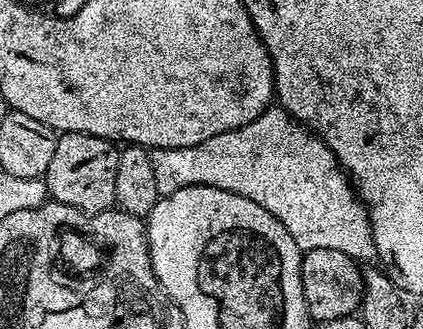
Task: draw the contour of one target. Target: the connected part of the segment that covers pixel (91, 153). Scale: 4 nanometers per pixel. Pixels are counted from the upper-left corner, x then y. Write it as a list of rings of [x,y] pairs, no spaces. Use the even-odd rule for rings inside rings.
[[[63,132],[57,138],[54,157],[50,157],[50,165],[42,176],[49,196],[62,205],[85,211],[87,215],[113,210],[116,201],[114,176],[118,174],[119,156],[120,151],[113,140],[86,133]]]

